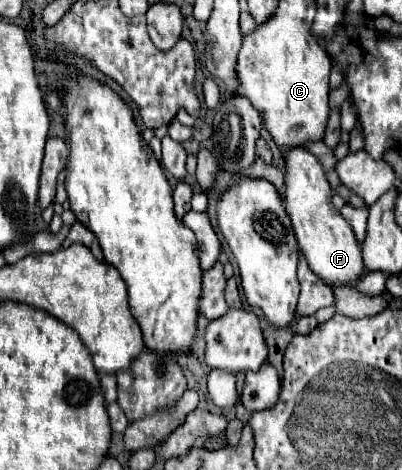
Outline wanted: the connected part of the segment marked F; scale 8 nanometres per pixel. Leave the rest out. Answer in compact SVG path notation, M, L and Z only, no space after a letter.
M293 148L285 156L285 208L293 222L297 242L305 254L309 268L329 286L353 286L363 274L361 244L355 240L353 228L331 204L333 190L325 178L319 160L305 148Z

